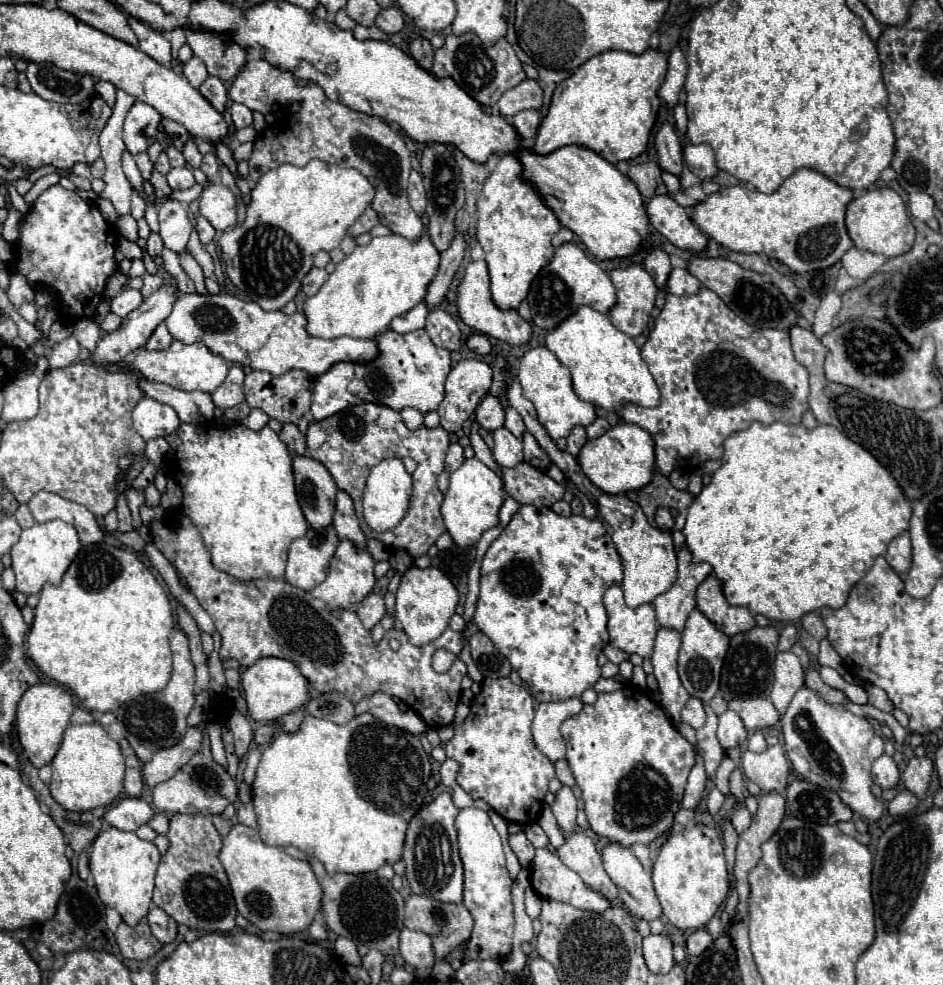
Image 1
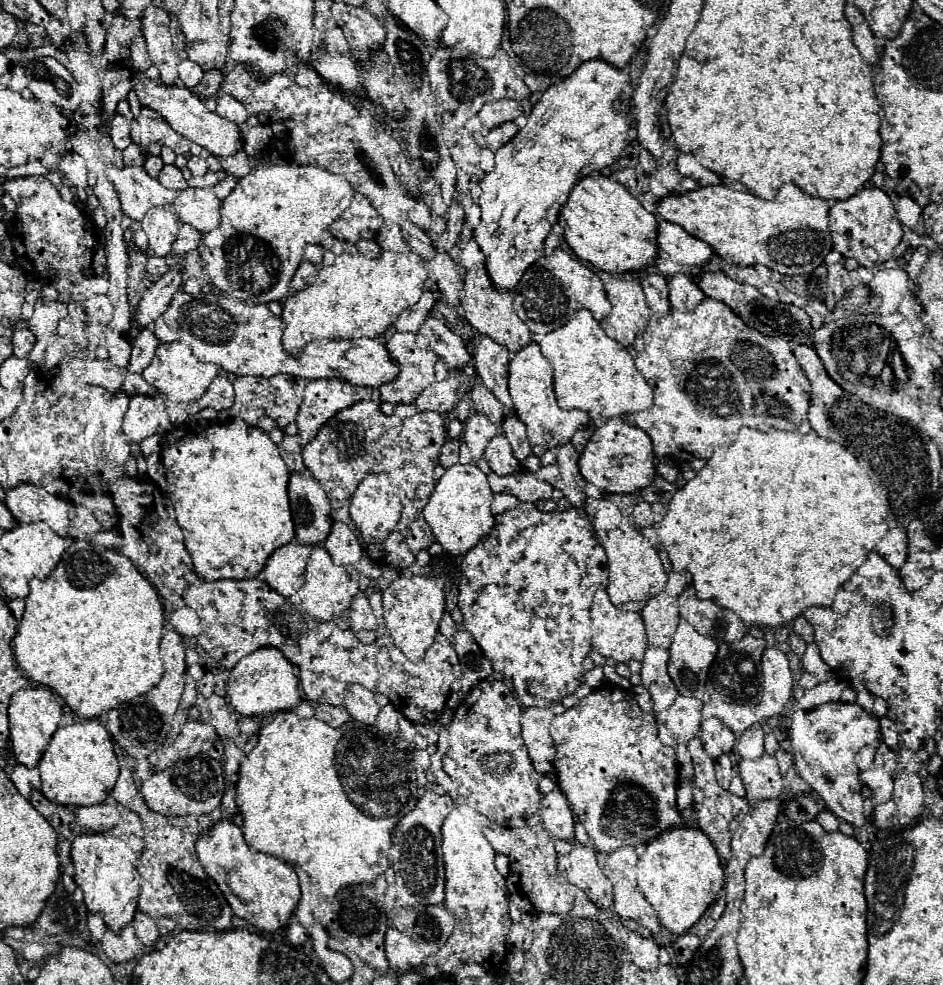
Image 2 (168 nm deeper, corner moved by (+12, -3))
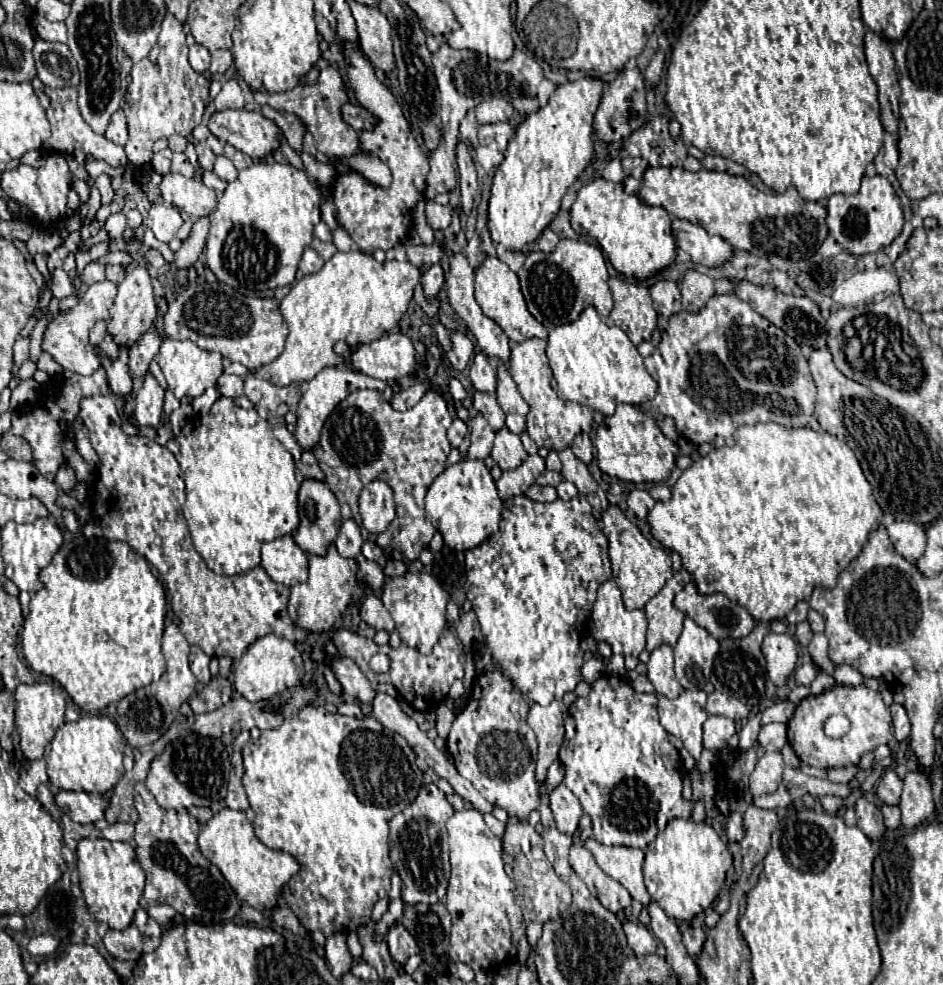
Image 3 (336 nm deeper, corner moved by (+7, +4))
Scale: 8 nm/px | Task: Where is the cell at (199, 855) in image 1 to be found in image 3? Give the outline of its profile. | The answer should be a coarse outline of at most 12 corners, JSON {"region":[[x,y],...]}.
{"region":[[133,790],[147,904],[205,926],[241,902],[199,852],[199,824]]}

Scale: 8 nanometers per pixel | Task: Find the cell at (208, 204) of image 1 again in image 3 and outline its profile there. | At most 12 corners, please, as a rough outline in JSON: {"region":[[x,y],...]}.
{"region":[[163,174],[163,200],[195,218],[217,206],[215,190],[197,178]]}

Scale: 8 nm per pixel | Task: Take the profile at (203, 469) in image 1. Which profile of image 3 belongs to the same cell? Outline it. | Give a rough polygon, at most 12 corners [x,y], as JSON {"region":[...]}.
{"region":[[219,396],[177,436],[193,546],[259,566],[299,526],[293,456]]}

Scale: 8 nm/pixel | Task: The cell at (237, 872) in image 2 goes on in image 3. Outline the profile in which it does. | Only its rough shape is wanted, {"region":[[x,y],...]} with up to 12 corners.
{"region":[[241,810],[199,832],[201,854],[235,894],[275,908],[299,872],[291,854],[257,840]]}

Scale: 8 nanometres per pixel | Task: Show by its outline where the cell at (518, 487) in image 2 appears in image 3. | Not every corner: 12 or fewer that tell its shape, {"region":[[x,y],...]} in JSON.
{"region":[[545,470],[537,484],[541,486],[557,486],[561,482],[559,472]]}

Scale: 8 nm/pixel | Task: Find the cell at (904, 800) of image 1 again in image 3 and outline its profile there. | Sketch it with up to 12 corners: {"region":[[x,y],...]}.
{"region":[[881,806],[885,826],[897,830],[901,814],[897,806]]}

